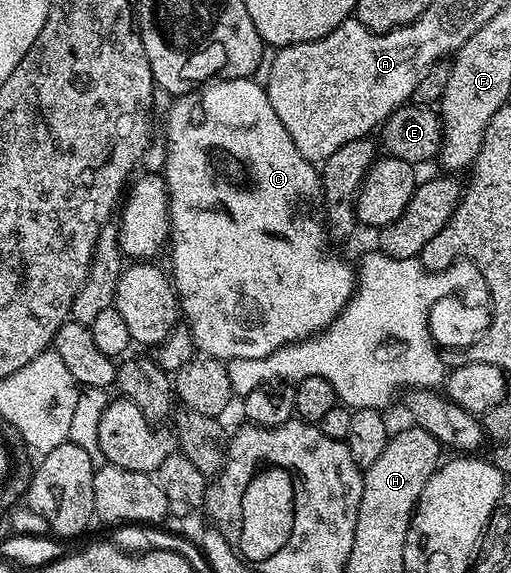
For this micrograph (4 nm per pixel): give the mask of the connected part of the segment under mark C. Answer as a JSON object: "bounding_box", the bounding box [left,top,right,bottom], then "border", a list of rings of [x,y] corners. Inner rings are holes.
{"bounding_box":[164,77,356,361],"border":[[[227,77],[225,79],[215,79],[207,81],[201,87],[183,93],[177,98],[178,101],[170,109],[170,114],[166,117],[166,169],[164,168],[164,176],[166,178],[166,192],[170,195],[170,239],[168,242],[168,254],[170,253],[169,272],[172,274],[174,288],[178,294],[180,302],[180,313],[183,318],[190,320],[190,337],[194,340],[194,345],[199,354],[207,357],[216,357],[220,361],[231,361],[232,359],[264,359],[268,355],[272,355],[274,351],[285,345],[295,345],[297,341],[304,341],[308,337],[314,336],[316,333],[322,332],[328,328],[333,321],[338,318],[338,314],[350,298],[354,296],[356,288],[356,269],[353,264],[349,265],[342,257],[337,257],[334,253],[329,253],[331,238],[328,236],[328,229],[321,220],[318,221],[314,217],[310,217],[310,209],[302,201],[310,201],[313,197],[317,198],[320,193],[320,173],[316,168],[315,162],[304,159],[304,155],[300,155],[300,151],[296,151],[296,143],[292,143],[292,135],[288,135],[288,127],[284,127],[284,123],[280,123],[280,115],[276,115],[272,103],[268,99],[265,88],[259,82],[249,77]]]}

